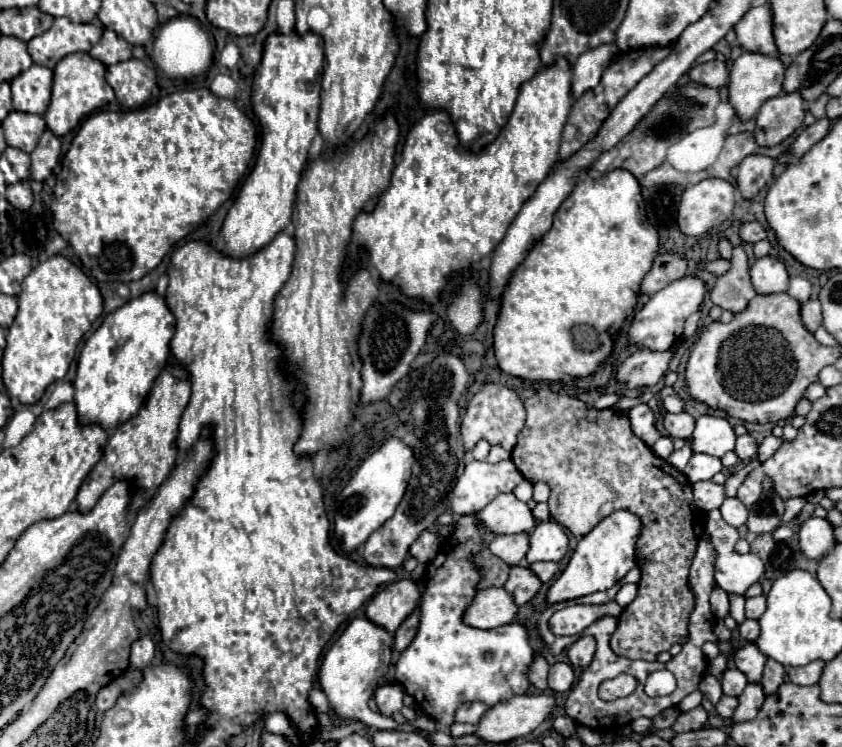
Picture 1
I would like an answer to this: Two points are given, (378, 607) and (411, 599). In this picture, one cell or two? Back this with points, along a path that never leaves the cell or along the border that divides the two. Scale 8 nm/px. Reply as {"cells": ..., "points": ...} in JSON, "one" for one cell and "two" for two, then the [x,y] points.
{"cells":"one","points":[[393,619]]}

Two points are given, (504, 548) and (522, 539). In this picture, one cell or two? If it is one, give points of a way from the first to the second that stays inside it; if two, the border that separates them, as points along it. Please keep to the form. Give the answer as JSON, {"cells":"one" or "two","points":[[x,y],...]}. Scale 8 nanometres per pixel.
{"cells":"one","points":[[510,549]]}

